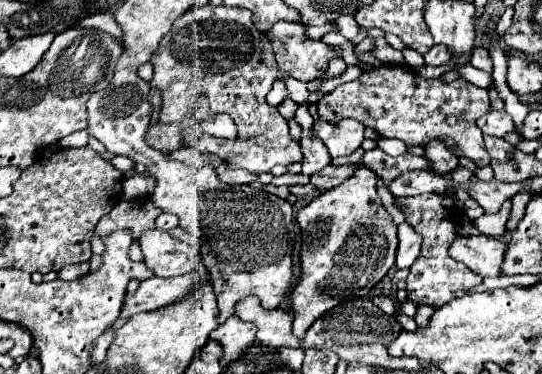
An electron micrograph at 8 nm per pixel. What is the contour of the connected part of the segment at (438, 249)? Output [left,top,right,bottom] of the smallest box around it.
[395,193,483,309]

